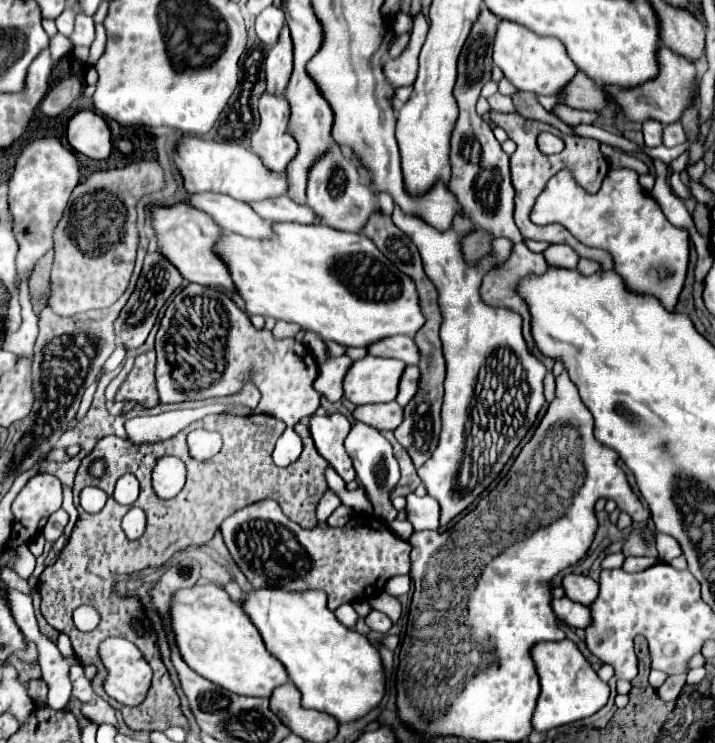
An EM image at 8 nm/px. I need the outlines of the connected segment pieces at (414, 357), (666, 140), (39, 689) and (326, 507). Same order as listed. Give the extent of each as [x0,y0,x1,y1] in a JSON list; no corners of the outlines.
[[368,335,418,365],[662,123,686,147],[28,679,48,699],[316,489,340,523]]

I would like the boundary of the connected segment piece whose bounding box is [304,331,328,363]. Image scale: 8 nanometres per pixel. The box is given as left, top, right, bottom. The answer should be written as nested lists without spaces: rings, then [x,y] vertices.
[[[306,333],[306,337],[304,337],[304,343],[306,343],[306,347],[310,347],[310,351],[312,351],[312,355],[316,357],[316,361],[318,363],[324,363],[326,359],[328,359],[328,355],[326,355],[326,345],[324,345],[324,341],[322,339],[318,339],[314,333]]]

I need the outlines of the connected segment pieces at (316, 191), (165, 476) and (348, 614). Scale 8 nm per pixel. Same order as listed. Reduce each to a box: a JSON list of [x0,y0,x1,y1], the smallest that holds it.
[[306,145,380,233],[152,455,186,499],[334,603,358,627]]

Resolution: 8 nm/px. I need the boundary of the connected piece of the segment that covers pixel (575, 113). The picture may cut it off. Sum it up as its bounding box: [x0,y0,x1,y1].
[556,104,600,125]

